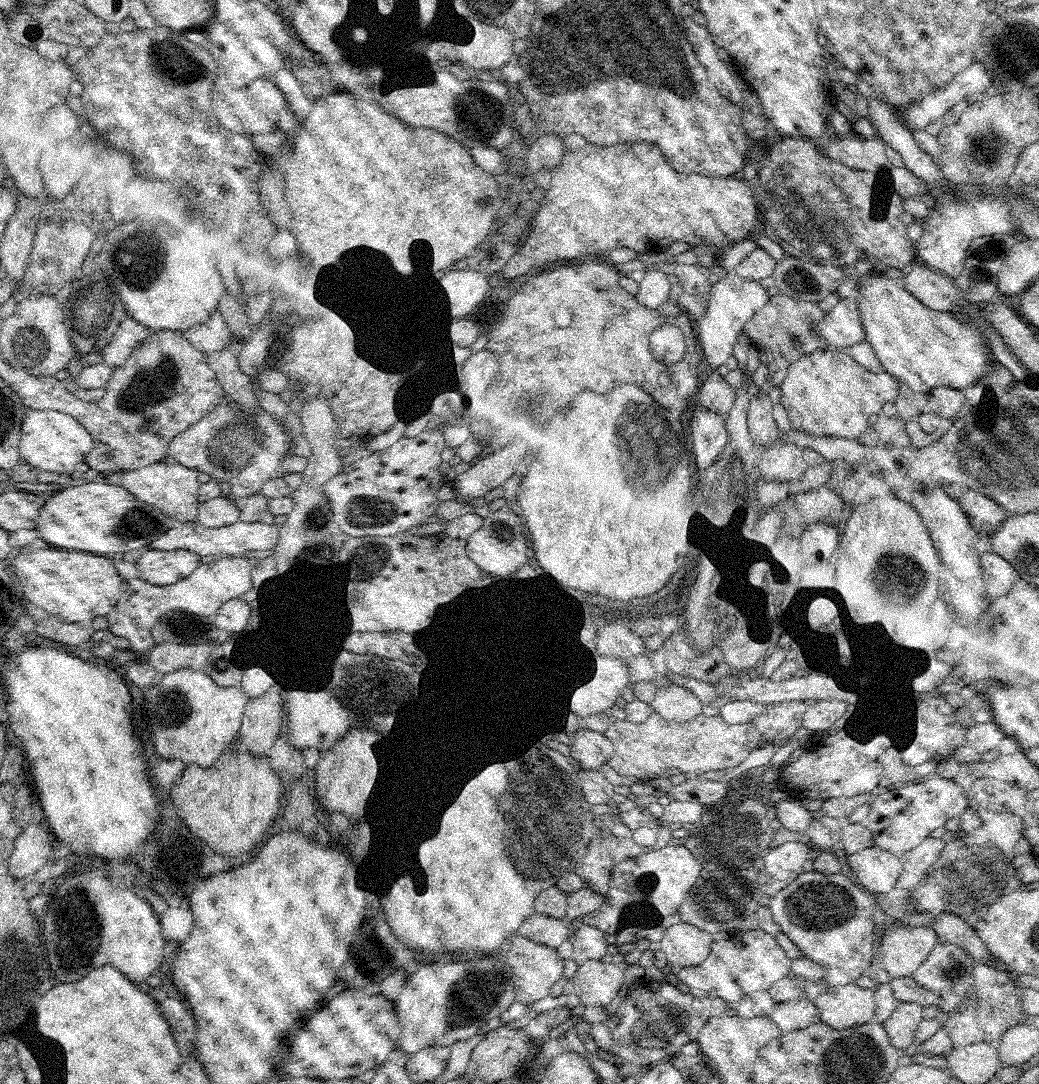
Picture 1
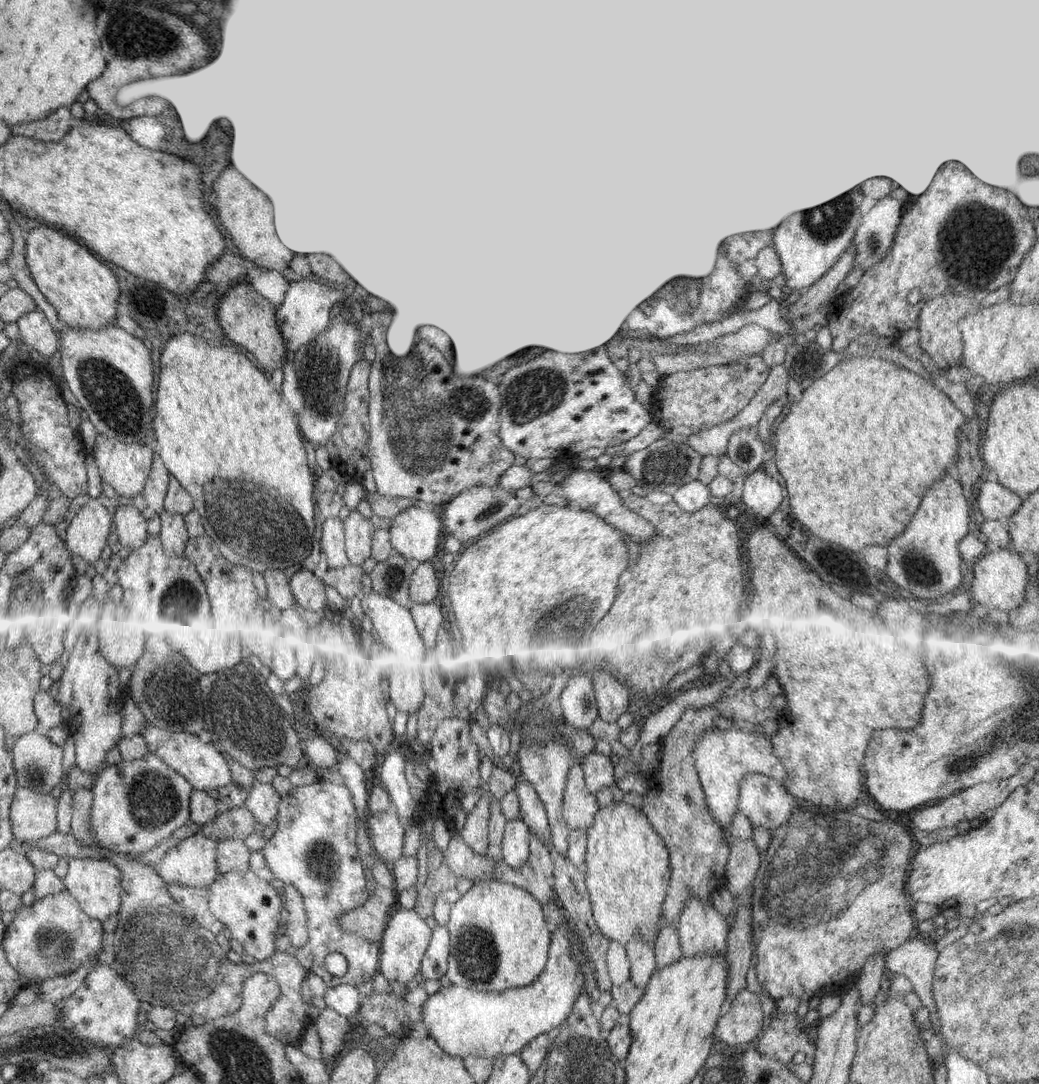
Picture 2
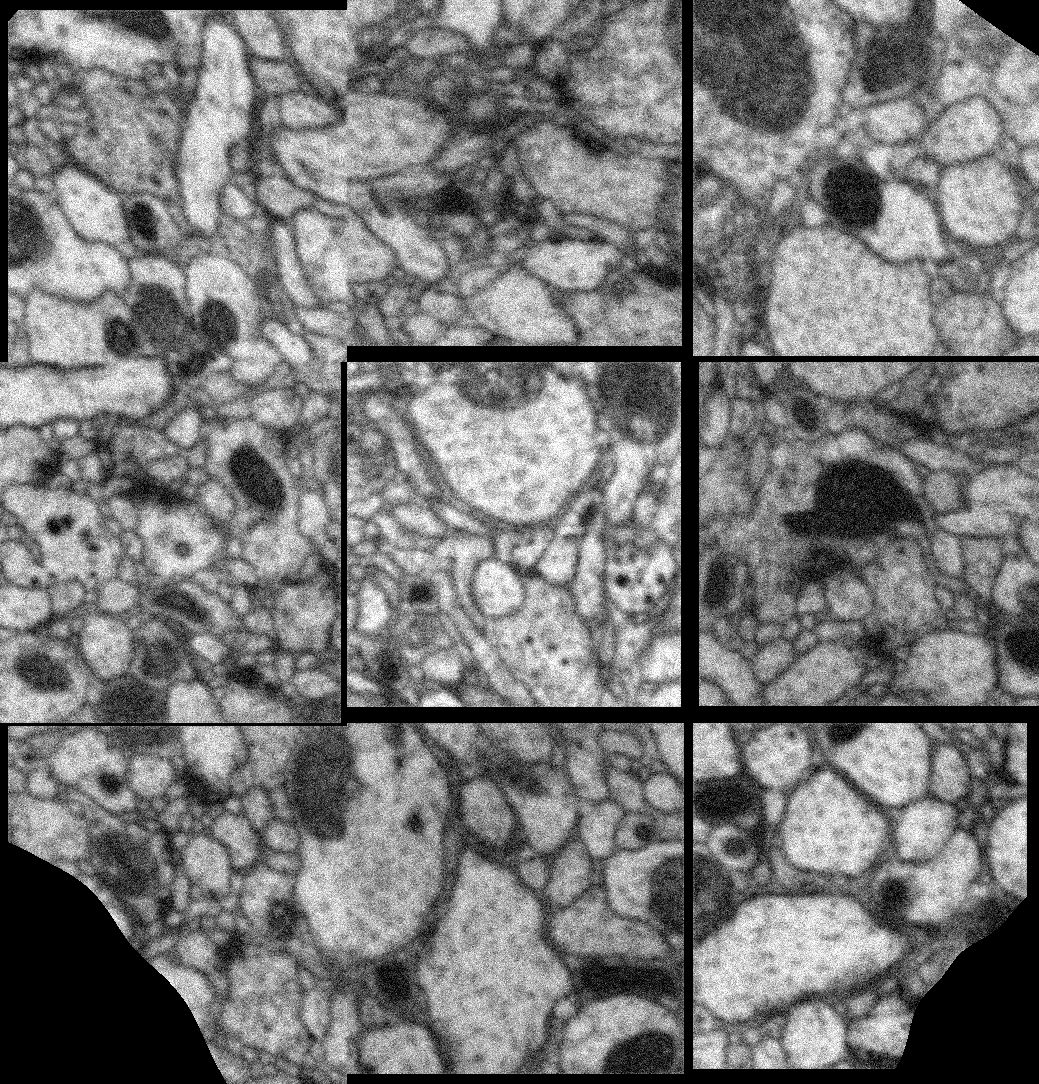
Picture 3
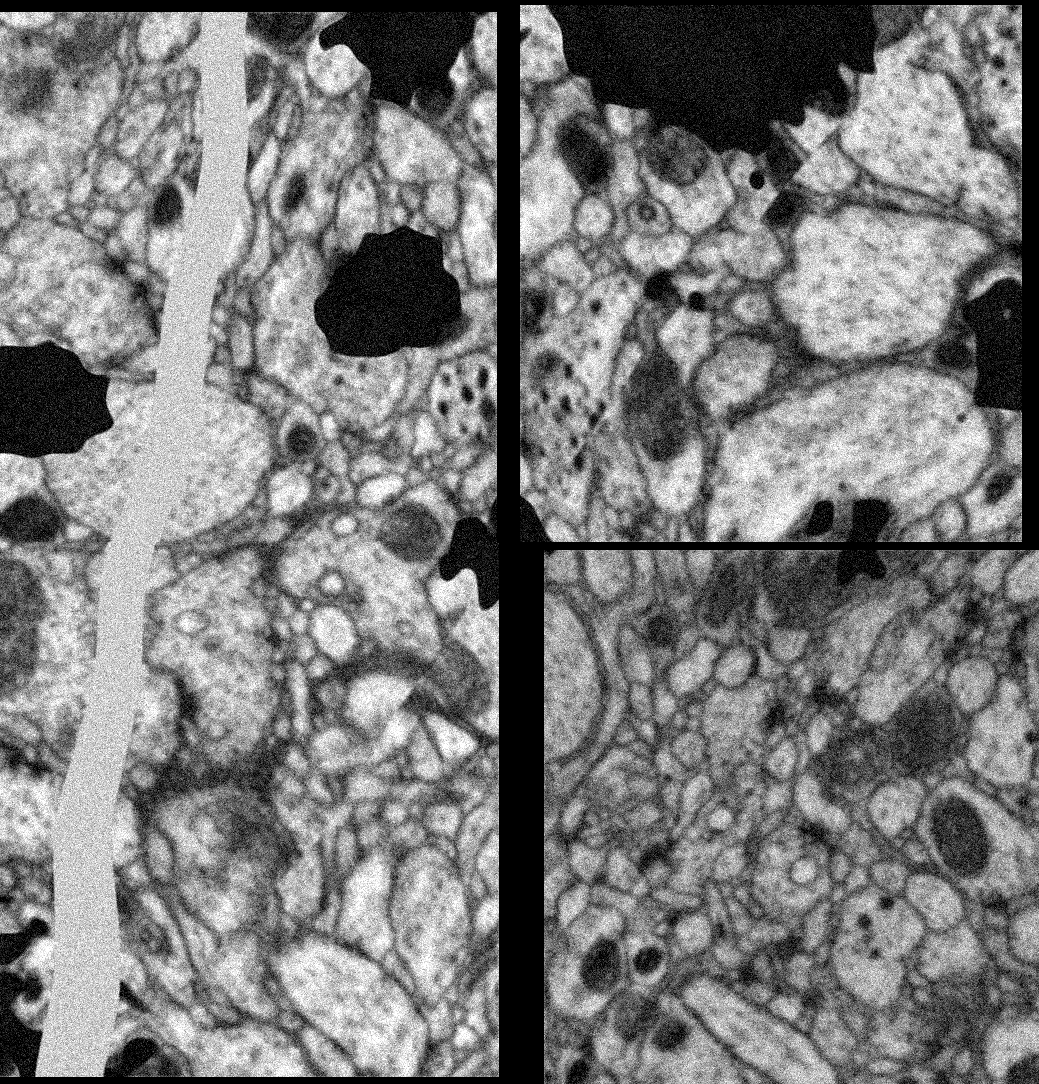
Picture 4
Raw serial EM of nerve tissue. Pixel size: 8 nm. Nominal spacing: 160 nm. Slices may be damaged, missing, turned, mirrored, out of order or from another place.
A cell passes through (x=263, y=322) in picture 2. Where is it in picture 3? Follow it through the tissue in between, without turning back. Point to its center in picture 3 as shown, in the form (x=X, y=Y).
(x=488, y=815)

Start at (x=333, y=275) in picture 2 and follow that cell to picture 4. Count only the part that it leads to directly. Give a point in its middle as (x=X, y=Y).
(x=719, y=252)

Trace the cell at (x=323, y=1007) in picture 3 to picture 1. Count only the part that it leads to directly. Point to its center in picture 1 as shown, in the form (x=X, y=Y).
(x=428, y=1064)

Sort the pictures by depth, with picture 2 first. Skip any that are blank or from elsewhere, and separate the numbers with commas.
2, 1, 4, 3

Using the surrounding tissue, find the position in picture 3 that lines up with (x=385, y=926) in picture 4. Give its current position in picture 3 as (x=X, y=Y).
(x=358, y=205)

